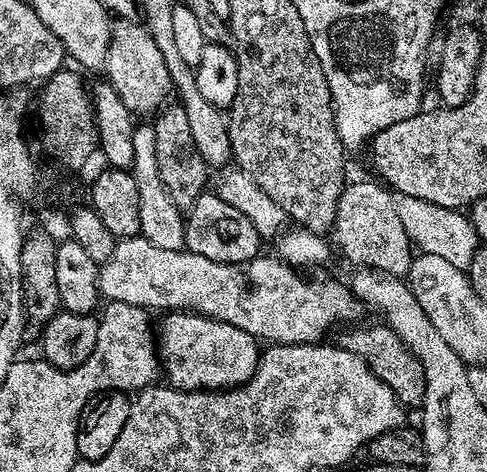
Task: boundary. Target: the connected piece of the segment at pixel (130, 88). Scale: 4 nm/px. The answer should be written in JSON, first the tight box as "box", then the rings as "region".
{"box":[105,18,173,117],"region":[[[119,18],[112,23],[111,41],[107,47],[107,58],[105,61],[106,72],[106,83],[110,84],[113,90],[117,90],[119,101],[136,117],[154,117],[159,109],[168,103],[169,97],[167,95],[172,95],[173,92],[169,70],[165,70],[165,61],[161,56],[161,50],[157,48],[146,25],[135,18]]]}

